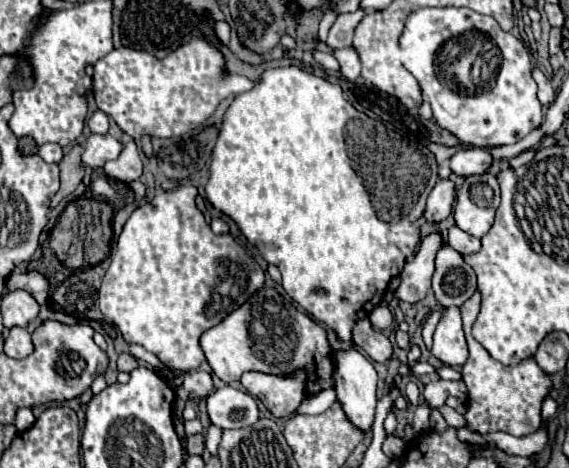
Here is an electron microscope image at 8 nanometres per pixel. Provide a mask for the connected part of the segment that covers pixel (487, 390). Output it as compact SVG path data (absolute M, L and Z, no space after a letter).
M478 290L460 306L466 342L470 348L470 356L462 366L462 380L468 388L468 410L464 412L466 426L478 434L492 434L492 432L506 432L512 436L526 436L538 430L540 426L540 408L544 398L550 394L552 380L550 376L538 366L534 358L526 358L518 366L504 366L502 362L494 360L488 350L472 336L470 328L478 318L482 296Z

